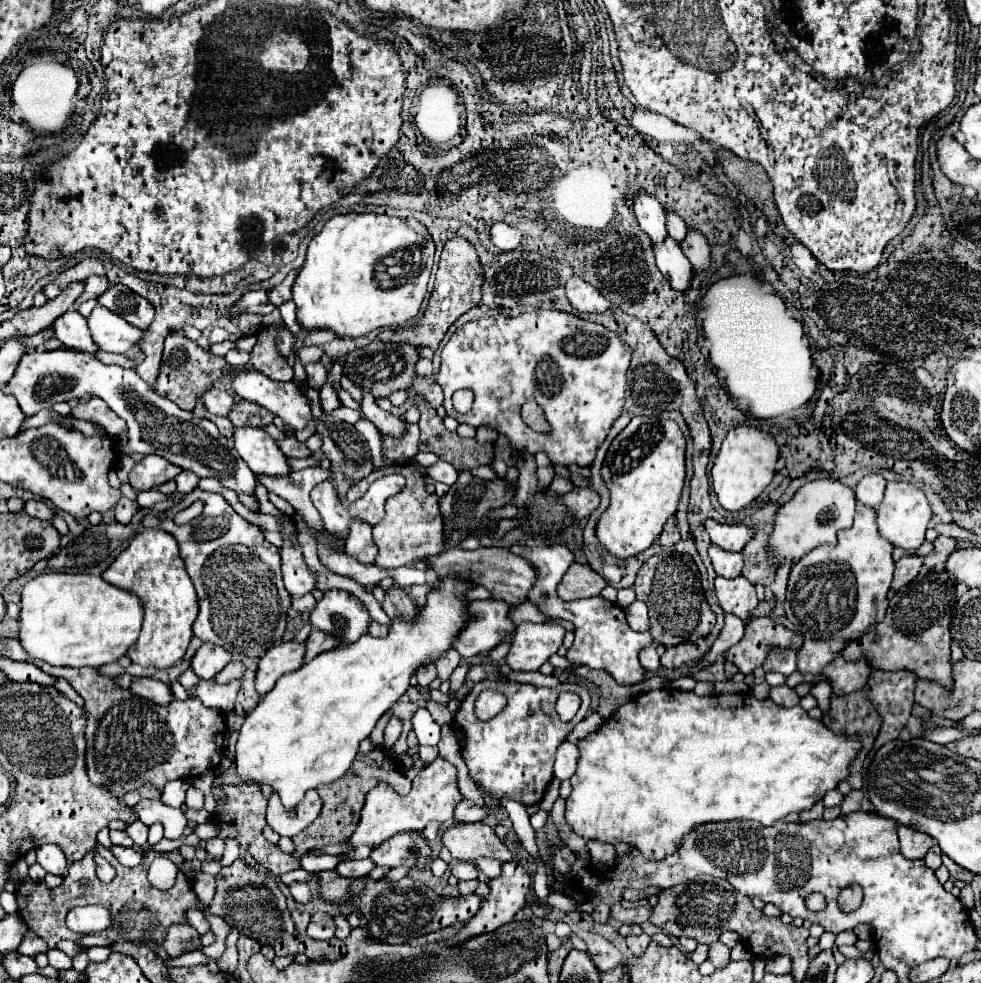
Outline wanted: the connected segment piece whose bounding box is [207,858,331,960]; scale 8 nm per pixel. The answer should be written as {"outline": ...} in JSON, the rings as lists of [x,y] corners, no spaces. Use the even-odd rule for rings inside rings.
{"outline":[[[237,858],[231,866],[221,868],[217,874],[217,890],[207,910],[209,914],[221,916],[231,928],[235,926],[241,934],[251,936],[261,946],[271,946],[277,956],[295,956],[303,952],[311,960],[331,960],[325,942],[315,942],[295,930],[287,910],[285,894],[279,890],[275,876],[271,876],[265,868],[253,868],[245,864],[241,858]]]}

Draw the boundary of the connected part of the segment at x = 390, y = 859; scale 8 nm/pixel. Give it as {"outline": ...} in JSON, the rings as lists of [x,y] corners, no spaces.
{"outline":[[[395,834],[387,842],[379,844],[375,850],[371,850],[369,856],[377,866],[389,866],[397,868],[401,864],[413,868],[427,864],[431,860],[431,850],[423,838],[423,834]]]}

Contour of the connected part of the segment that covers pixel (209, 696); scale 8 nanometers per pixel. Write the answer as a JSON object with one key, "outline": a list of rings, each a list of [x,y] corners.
{"outline":[[[201,680],[193,690],[187,690],[187,692],[189,692],[189,696],[197,696],[205,706],[221,708],[223,712],[231,712],[239,688],[241,688],[241,680],[233,680],[229,684]]]}

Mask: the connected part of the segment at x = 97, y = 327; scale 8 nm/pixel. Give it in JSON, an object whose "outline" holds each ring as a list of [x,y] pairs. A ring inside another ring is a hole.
{"outline":[[[95,306],[87,318],[91,336],[95,344],[105,352],[127,352],[133,344],[139,342],[143,332],[131,324],[127,324],[123,318],[115,316],[103,306]]]}

